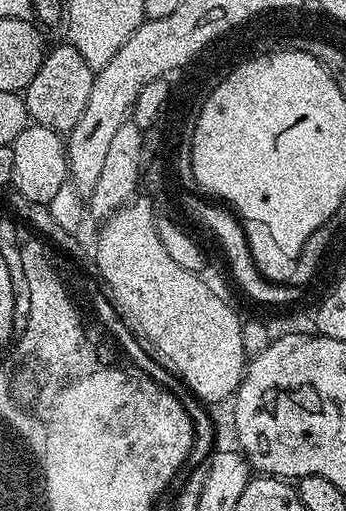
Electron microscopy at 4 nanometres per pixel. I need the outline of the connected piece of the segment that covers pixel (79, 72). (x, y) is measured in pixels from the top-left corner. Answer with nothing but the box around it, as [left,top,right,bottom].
[25,44,95,132]

